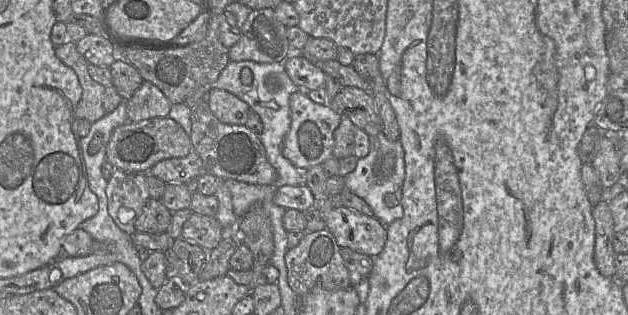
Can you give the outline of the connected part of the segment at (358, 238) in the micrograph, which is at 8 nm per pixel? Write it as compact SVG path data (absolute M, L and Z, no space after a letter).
M322 164L303 171L303 183L311 190L315 199L315 207L320 211L325 221L326 229L333 234L340 248L349 248L353 251L376 257L382 252L386 244L387 227L374 216L369 217L344 206L332 206L330 196L326 191L328 178Z

